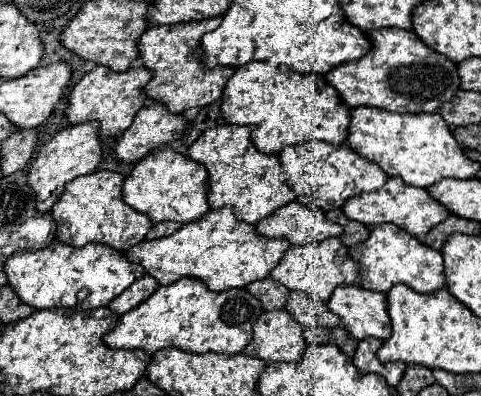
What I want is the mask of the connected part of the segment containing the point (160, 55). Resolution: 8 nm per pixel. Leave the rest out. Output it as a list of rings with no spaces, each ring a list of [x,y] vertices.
[[[221,17],[205,19],[197,23],[181,23],[181,25],[157,25],[149,27],[139,37],[139,59],[143,61],[143,67],[153,71],[151,81],[145,85],[145,95],[153,101],[163,103],[171,113],[183,113],[193,107],[205,107],[221,99],[223,85],[227,83],[229,75],[233,75],[235,69],[231,67],[215,67],[205,69],[203,65],[203,51],[199,47],[201,37],[207,31],[213,31],[221,23]]]

